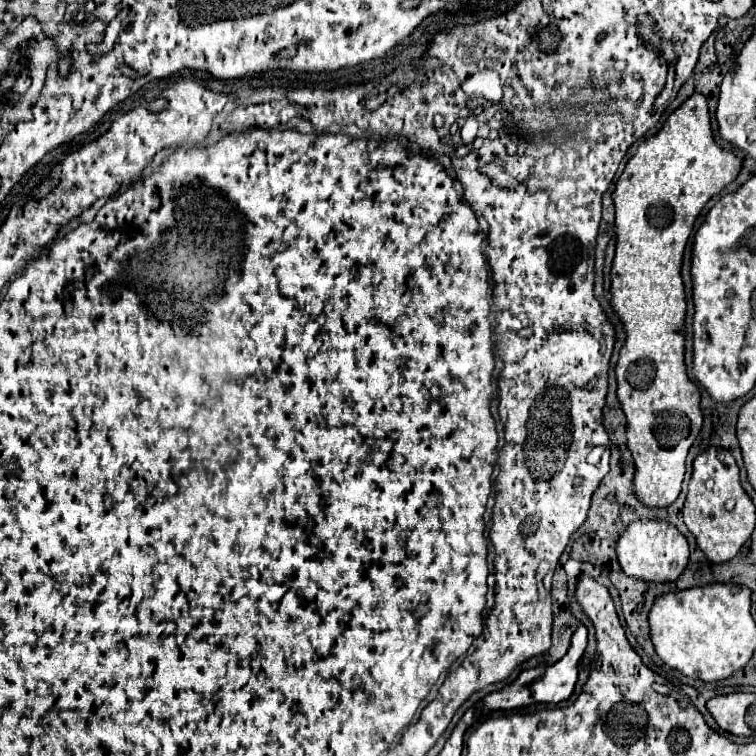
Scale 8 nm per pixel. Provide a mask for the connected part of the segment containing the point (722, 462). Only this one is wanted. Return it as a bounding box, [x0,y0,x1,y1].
[683,448,755,562]

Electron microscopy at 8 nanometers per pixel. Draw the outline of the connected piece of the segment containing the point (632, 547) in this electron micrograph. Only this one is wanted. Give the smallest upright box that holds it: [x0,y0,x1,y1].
[617,522,689,582]

